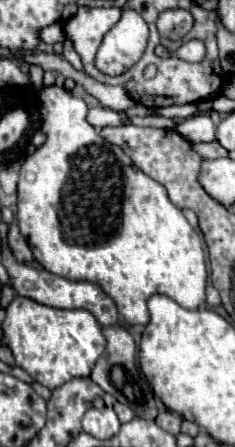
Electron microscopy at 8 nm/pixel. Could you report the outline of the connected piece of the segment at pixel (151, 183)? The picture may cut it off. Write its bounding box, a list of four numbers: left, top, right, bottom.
[16,86,206,324]

